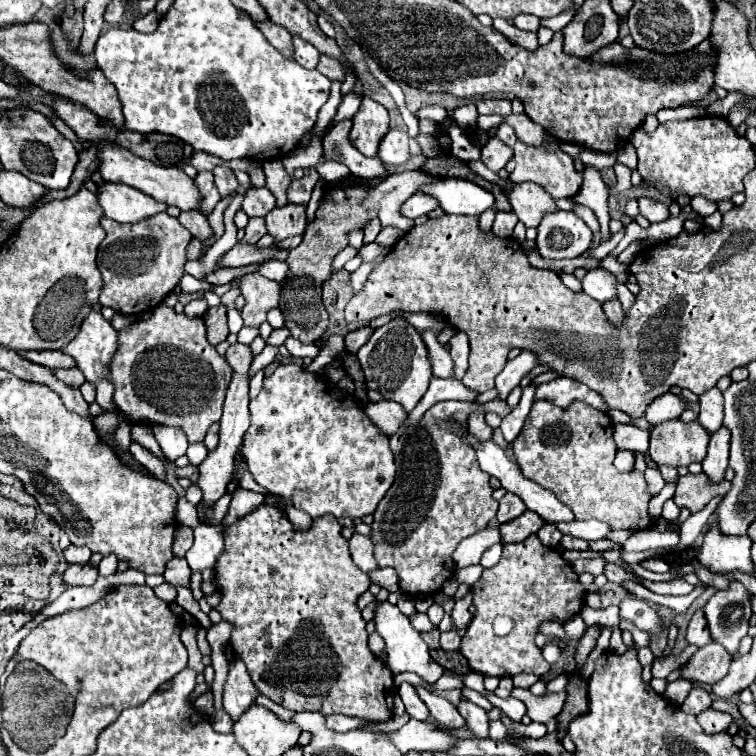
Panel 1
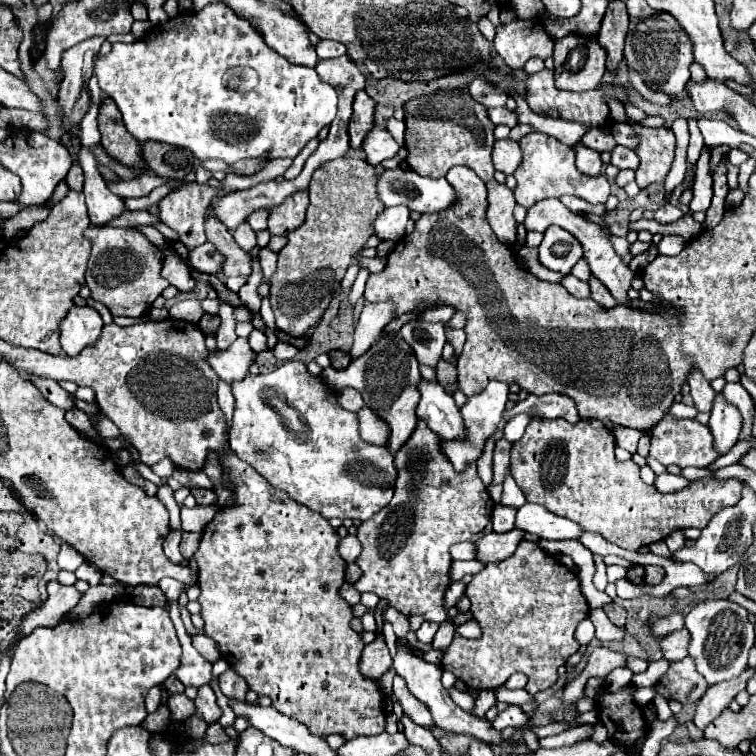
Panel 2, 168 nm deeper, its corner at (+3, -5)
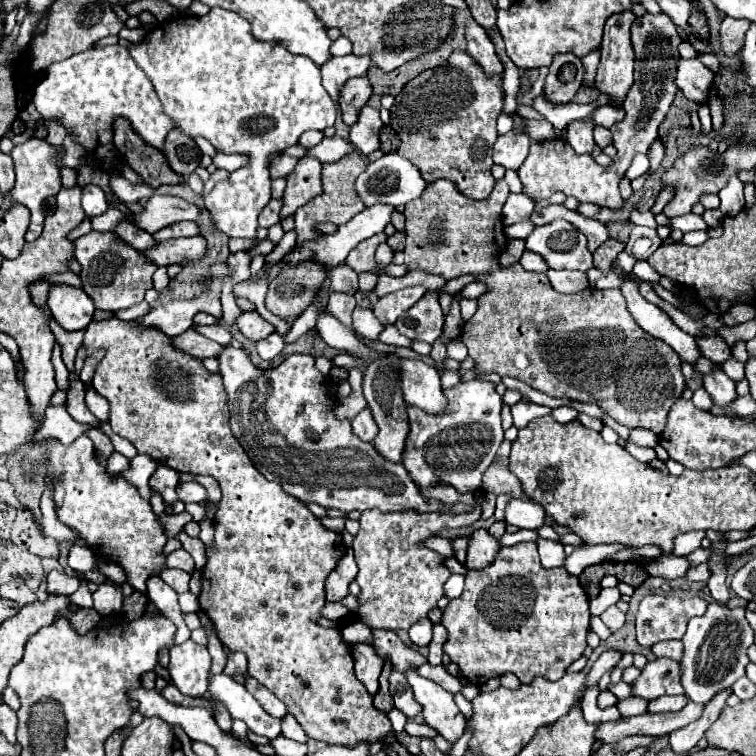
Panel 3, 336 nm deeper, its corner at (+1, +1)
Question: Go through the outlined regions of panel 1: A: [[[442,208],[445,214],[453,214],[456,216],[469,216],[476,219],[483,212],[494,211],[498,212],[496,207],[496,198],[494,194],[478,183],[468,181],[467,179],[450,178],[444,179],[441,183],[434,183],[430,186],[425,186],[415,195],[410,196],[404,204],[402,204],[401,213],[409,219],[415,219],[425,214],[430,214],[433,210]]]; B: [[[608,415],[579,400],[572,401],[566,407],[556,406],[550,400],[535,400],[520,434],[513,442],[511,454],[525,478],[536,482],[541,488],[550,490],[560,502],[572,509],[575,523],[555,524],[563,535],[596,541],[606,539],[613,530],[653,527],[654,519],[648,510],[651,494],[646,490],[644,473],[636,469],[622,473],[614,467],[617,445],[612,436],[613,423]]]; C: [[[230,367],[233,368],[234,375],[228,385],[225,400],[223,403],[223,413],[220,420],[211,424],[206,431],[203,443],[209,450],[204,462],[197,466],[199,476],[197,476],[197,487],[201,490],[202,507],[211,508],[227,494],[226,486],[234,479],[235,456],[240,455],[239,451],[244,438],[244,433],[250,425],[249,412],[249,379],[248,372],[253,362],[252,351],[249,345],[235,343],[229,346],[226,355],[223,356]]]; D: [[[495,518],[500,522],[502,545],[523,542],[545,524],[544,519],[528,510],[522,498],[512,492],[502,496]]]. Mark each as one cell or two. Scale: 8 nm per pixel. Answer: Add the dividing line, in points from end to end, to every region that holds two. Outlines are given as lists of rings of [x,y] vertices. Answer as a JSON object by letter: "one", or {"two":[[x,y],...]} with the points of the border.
{"A":{"two":[[421,190],[432,195],[438,201],[439,206]]},"B":{"two":[[575,520],[598,519],[604,521],[612,530]]},"C":{"two":[[219,421],[217,444],[209,451]]},"D":{"two":[[527,509],[510,521],[500,525]]}}

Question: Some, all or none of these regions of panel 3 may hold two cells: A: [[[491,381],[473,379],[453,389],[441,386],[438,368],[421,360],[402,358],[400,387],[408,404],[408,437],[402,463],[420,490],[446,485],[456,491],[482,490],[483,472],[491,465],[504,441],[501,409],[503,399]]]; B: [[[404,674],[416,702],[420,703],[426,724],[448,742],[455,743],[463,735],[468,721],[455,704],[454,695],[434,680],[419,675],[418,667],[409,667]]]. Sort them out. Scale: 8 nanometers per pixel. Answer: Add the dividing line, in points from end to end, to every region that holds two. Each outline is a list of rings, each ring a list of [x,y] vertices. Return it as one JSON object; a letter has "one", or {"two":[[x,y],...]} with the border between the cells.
{"A":{"two":[[444,390],[447,404],[437,414],[431,414],[416,406],[408,406]]},"B":"one"}

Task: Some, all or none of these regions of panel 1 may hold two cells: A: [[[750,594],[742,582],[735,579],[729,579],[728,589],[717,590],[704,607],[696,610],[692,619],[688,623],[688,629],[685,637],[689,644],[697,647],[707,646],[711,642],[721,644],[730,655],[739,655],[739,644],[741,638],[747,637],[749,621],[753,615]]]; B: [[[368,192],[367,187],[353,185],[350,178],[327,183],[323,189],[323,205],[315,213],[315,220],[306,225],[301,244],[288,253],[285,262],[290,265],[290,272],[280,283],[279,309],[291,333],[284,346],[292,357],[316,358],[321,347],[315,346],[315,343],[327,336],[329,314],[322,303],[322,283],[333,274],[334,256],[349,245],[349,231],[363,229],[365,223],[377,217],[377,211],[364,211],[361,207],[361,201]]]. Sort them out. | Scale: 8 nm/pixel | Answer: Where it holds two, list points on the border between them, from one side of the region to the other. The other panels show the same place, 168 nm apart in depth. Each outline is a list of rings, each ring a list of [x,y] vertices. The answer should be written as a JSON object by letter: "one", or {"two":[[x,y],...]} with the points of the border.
{"A":{"two":[[702,608],[701,610],[705,616],[713,641]]},"B":{"two":[[291,336],[304,343],[314,344]]}}

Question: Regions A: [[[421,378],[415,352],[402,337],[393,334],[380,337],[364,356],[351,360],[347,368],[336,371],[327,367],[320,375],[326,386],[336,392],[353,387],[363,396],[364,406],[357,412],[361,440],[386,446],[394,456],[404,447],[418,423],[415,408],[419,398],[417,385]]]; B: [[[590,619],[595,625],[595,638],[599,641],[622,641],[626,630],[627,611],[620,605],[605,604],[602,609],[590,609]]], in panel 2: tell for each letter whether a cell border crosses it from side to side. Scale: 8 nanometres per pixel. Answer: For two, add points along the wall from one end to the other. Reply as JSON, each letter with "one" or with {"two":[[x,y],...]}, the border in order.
{"A":{"two":[[364,406],[368,406],[388,427],[386,445]]},"B":{"two":[[602,608],[614,624],[623,627]]}}

